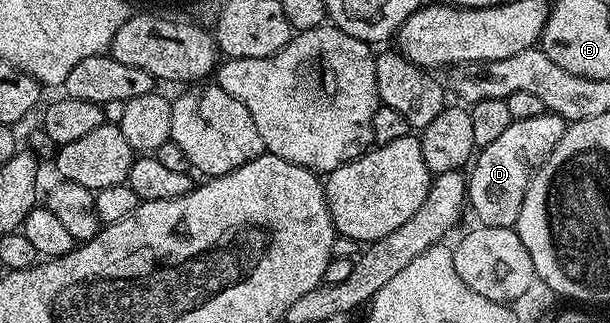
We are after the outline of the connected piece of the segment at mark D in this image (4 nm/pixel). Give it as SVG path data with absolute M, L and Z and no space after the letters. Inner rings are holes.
M550 113L513 119L509 129L505 129L505 133L497 137L497 141L485 145L474 156L467 175L467 201L469 211L479 218L476 220L482 226L515 226L516 221L519 220L527 187L537 167L536 160L540 158L539 147L543 147L544 152L552 151L567 132L568 126L567 120L562 119L560 115Z

